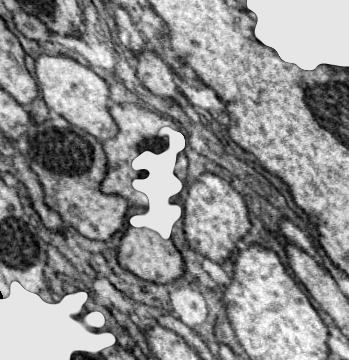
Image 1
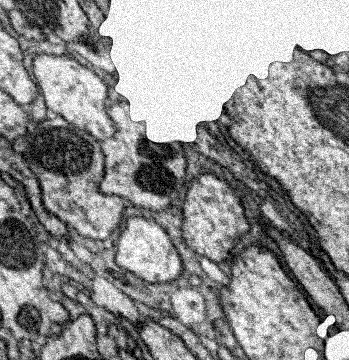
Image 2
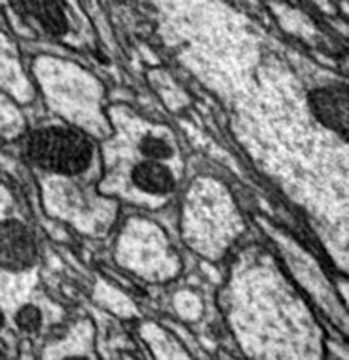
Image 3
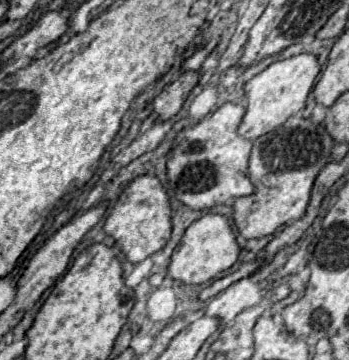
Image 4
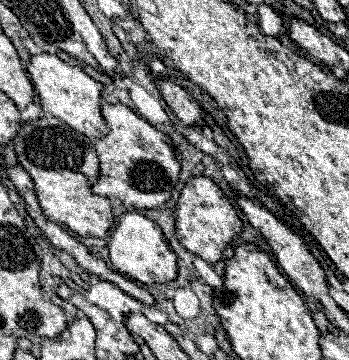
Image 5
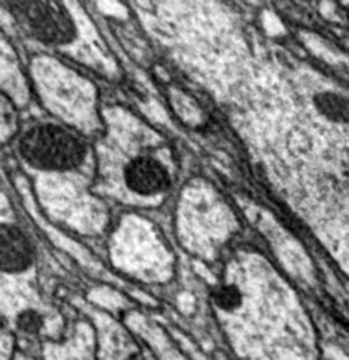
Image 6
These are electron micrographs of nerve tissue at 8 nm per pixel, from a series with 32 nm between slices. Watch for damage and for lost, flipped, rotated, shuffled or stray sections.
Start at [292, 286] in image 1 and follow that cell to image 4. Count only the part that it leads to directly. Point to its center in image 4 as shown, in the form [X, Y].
[76, 329]

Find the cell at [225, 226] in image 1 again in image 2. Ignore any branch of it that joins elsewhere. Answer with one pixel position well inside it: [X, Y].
[214, 219]

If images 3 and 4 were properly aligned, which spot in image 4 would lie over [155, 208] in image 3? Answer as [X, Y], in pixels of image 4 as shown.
[193, 208]

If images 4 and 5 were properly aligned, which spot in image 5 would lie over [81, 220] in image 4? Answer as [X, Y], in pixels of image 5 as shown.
[267, 220]

